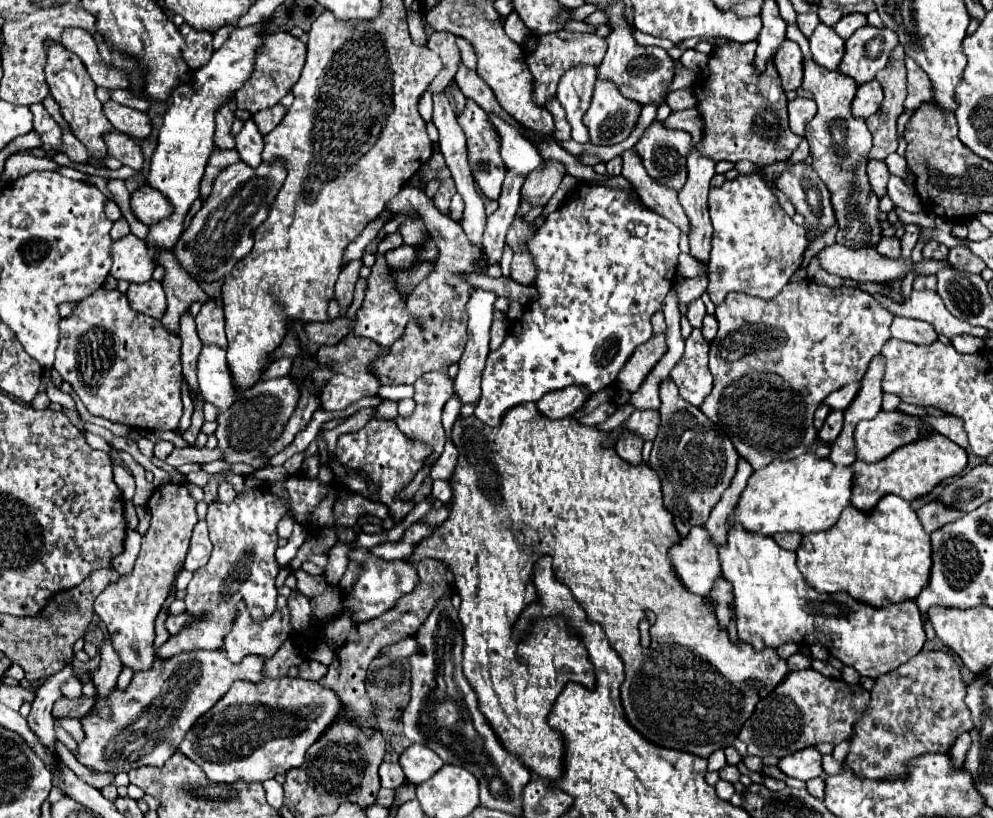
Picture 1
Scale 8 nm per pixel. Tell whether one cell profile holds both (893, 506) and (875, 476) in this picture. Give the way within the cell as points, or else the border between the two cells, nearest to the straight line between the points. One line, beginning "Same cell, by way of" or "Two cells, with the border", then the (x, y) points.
Two cells, with the border (851, 504), (860, 511), (872, 512), (880, 502), (880, 499), (889, 494), (899, 495), (902, 499), (910, 502)

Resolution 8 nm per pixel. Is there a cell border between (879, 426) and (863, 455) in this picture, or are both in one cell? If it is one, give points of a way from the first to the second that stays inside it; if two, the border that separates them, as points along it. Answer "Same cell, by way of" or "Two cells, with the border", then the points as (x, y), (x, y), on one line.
Same cell, by way of (873, 452)

